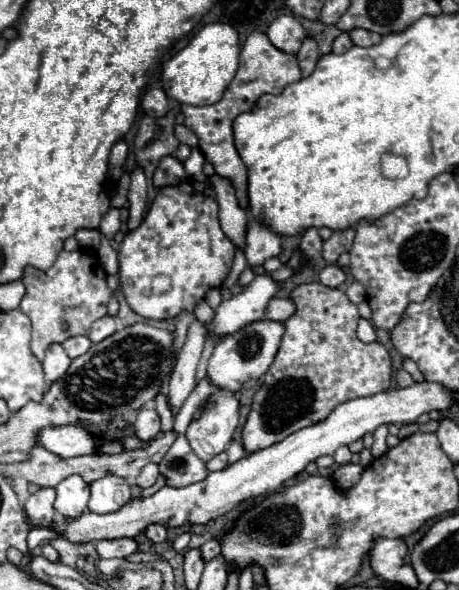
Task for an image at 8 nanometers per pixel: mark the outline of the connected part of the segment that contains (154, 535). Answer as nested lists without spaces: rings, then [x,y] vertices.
[[[151,524],[147,530],[145,530],[145,536],[151,540],[151,542],[165,542],[167,538],[167,530],[159,524]]]

